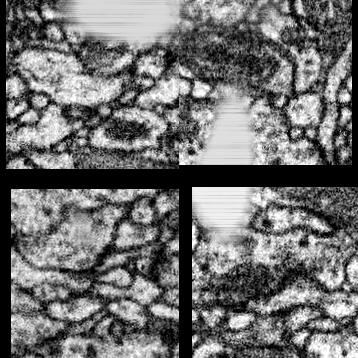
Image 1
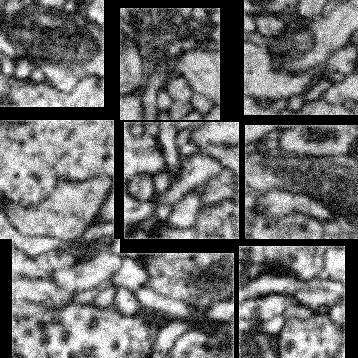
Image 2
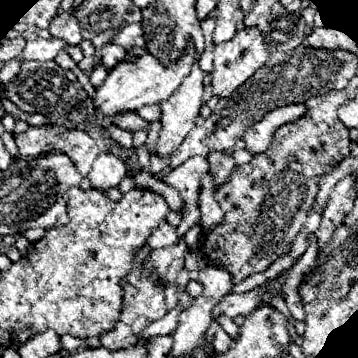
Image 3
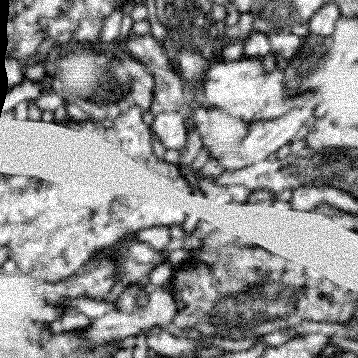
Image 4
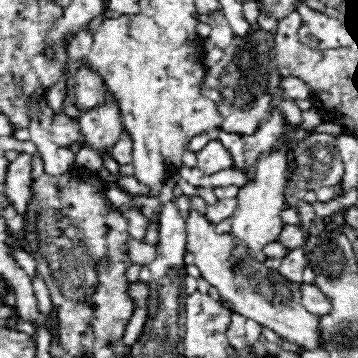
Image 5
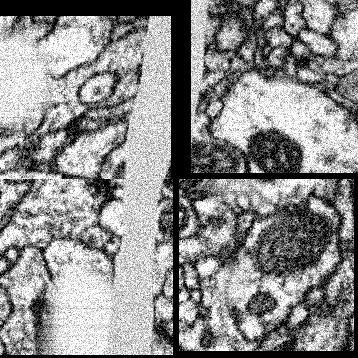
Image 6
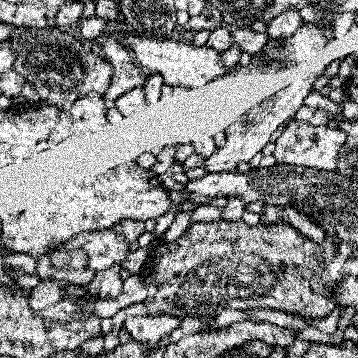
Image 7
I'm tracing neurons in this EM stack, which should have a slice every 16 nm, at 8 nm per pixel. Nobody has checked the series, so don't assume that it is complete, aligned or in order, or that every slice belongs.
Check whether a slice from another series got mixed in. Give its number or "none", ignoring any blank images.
6

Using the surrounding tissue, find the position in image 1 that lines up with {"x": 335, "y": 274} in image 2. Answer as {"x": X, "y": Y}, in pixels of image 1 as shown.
{"x": 357, "y": 285}

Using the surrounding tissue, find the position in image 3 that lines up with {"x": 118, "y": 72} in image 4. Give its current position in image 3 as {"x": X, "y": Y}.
{"x": 35, "y": 179}

